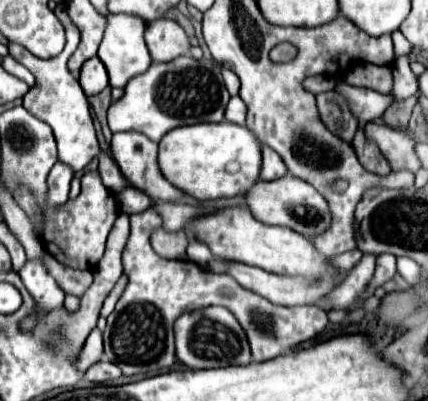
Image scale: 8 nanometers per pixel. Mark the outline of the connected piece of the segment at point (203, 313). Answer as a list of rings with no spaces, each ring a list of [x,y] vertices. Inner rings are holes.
[[[207,306],[201,310],[185,312],[175,320],[175,346],[177,360],[189,368],[221,368],[233,364],[249,364],[251,350],[243,326],[223,306]]]

